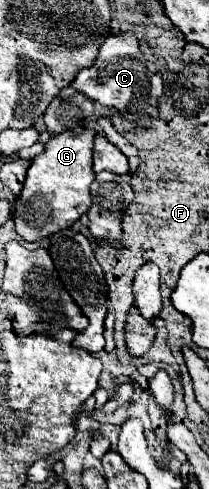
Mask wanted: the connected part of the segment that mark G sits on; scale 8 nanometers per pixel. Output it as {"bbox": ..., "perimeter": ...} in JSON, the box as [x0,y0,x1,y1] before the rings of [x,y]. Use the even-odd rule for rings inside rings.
{"bbox":[16,128,96,242],"perimeter":[[[74,128],[52,136],[46,142],[42,154],[34,156],[24,180],[24,188],[16,198],[16,232],[28,240],[36,242],[58,230],[72,226],[92,204],[90,184],[94,180],[92,170],[92,142],[96,132],[92,128]]]}

